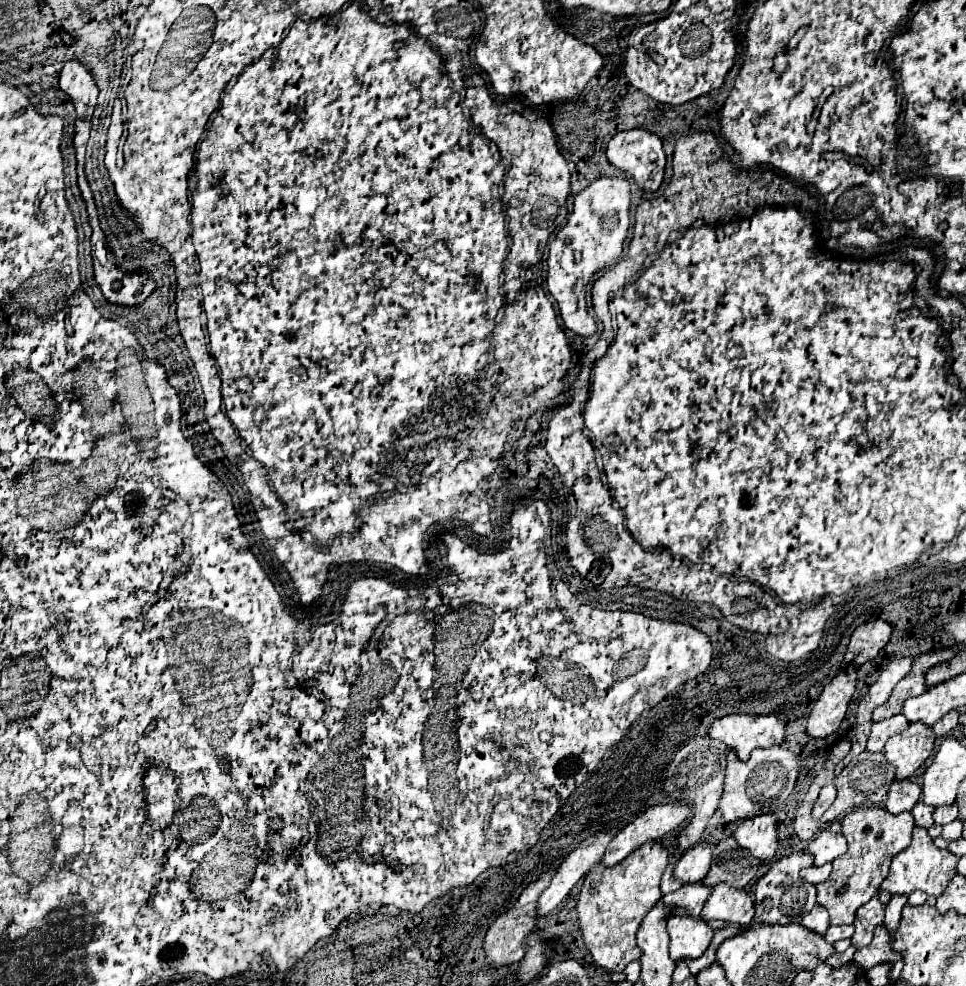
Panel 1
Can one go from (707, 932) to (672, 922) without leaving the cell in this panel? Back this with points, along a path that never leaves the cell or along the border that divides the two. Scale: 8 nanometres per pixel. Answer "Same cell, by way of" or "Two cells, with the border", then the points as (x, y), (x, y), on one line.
Same cell, by way of (689, 933)

